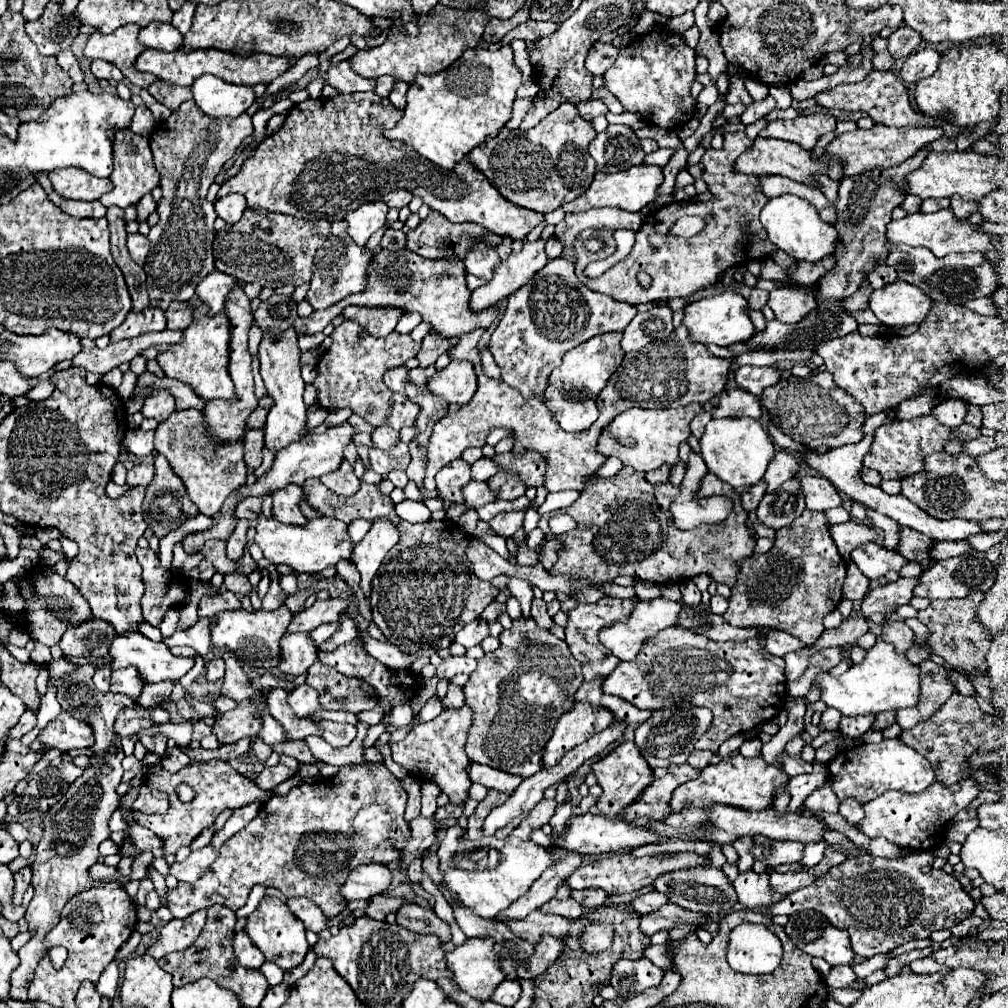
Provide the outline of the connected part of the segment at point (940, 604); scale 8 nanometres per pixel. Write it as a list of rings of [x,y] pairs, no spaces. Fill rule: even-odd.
[[[972,592],[962,600],[934,600],[926,610],[920,610],[916,616],[930,630],[928,636],[930,650],[942,656],[954,670],[970,678],[986,676],[986,652],[988,652],[988,642],[992,640],[990,632],[976,618],[976,610],[982,600],[984,592]]]

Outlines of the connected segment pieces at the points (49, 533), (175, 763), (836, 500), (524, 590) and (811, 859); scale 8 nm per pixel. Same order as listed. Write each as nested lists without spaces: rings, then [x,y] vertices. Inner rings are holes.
[[[37,528],[35,536],[43,544],[46,545],[50,540],[59,539],[60,531],[57,528]]]
[[[180,748],[168,750],[168,752],[164,754],[164,758],[162,758],[162,764],[164,764],[164,768],[166,768],[168,772],[178,772],[178,770],[184,768],[188,762],[190,762],[188,756],[184,756],[184,752],[182,752]]]
[[[804,476],[800,480],[800,484],[802,484],[806,508],[810,508],[810,510],[824,512],[828,508],[840,506],[840,502],[842,502],[836,488],[822,476]]]
[[[508,576],[508,590],[512,592],[512,596],[520,602],[522,606],[522,616],[530,616],[530,602],[532,602],[532,588],[528,586],[528,582],[520,580],[520,578],[514,578],[514,576]]]
[[[818,840],[818,844],[806,844],[804,846],[804,856],[802,856],[802,864],[804,866],[816,866],[822,862],[824,858],[824,850],[826,850],[826,840]]]

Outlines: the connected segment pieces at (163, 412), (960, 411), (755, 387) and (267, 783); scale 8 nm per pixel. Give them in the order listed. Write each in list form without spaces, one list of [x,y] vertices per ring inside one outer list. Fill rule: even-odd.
[[[156,392],[154,396],[148,396],[142,404],[142,416],[154,418],[156,422],[166,420],[174,410],[174,398],[168,392]]]
[[[948,398],[944,402],[940,402],[934,410],[932,410],[932,416],[944,424],[944,426],[960,426],[966,418],[966,412],[968,412],[968,400],[966,398]]]
[[[740,366],[734,380],[742,390],[762,398],[762,392],[778,382],[778,372],[772,366]]]
[[[278,764],[278,766],[274,766],[274,768],[264,768],[256,778],[254,778],[254,784],[258,784],[258,788],[262,788],[262,790],[272,790],[274,786],[278,786],[280,782],[284,782],[286,778],[290,778],[290,776],[294,776],[298,770],[294,768],[286,768],[286,766],[282,766],[282,764]]]

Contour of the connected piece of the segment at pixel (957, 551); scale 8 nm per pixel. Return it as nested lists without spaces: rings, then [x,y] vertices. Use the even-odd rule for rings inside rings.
[[[934,542],[932,544],[932,550],[930,550],[930,556],[934,558],[934,560],[940,560],[940,558],[952,558],[952,556],[960,556],[960,554],[964,554],[968,548],[972,548],[968,542]]]

